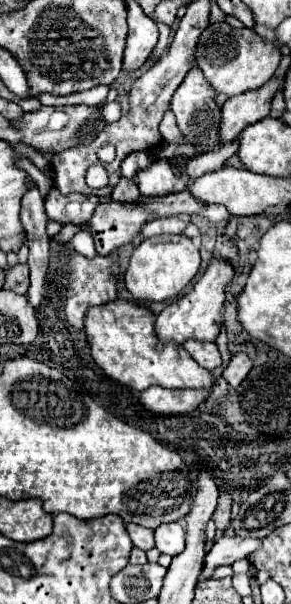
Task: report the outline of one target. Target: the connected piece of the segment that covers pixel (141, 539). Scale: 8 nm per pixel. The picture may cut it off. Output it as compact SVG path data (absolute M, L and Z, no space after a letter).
M126 523L124 527L126 527L134 547L138 547L142 551L148 551L154 547L154 531L152 529L146 529L146 527L136 525L136 523Z

